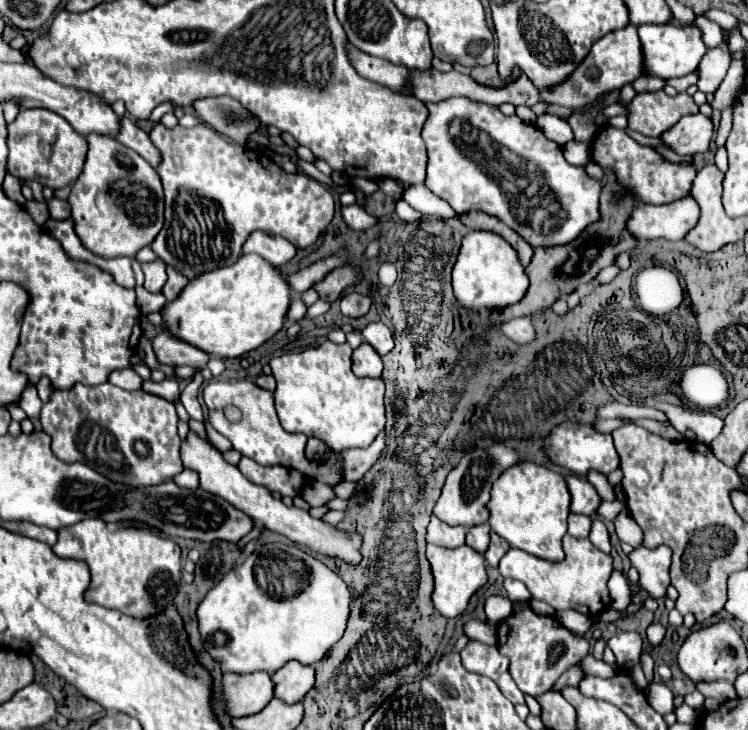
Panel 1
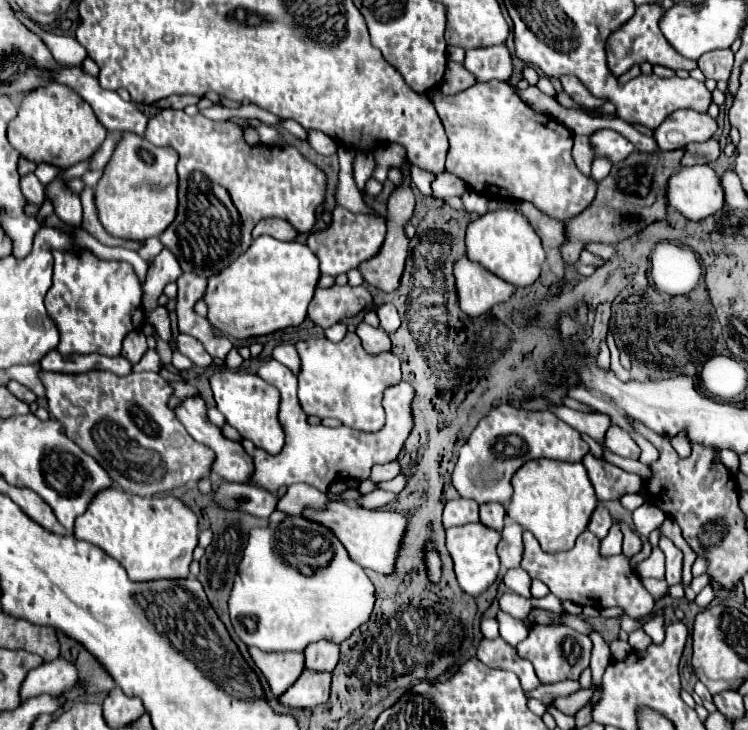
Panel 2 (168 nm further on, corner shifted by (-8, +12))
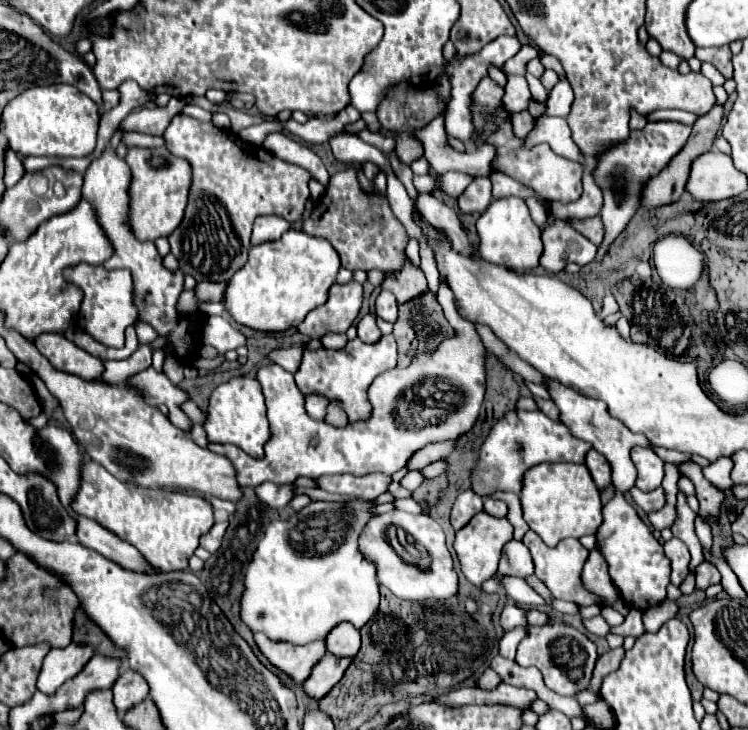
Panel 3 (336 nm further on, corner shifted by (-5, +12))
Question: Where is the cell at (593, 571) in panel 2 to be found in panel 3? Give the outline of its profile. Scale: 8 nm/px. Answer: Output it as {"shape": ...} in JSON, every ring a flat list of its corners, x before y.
{"shape":[[527,532,523,536,523,542,525,546,531,550,531,556,533,556,533,562,535,562,535,576,549,588,549,592,559,598,559,600,567,600,567,602,575,602,579,606,589,606,589,604,599,604,597,596,587,592,581,584,581,570,583,570,583,564,587,560,587,554,589,550,585,550,579,540,575,538,565,538,561,540,561,544,557,544,555,548,549,548,545,546,545,542,535,534,535,532]]}

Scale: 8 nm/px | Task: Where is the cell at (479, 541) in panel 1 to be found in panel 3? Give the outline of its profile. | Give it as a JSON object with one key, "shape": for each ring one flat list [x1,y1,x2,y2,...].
{"shape":[[487,498,485,500,485,512,493,514,493,516,507,516,507,504,503,500,493,500,493,498]]}

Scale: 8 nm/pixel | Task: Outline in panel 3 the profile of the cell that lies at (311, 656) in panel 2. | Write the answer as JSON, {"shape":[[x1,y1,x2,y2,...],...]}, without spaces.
{"shape":[[341,622,337,628,333,628,327,638,327,652,335,656,355,656,361,646,359,630,353,628,349,622]]}

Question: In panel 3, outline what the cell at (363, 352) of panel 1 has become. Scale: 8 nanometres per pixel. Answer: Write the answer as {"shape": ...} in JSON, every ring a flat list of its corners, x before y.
{"shape":[[373,314,363,316,359,320,359,324,357,324,357,330,359,330,359,338,363,342,367,342,367,344,373,344,373,342,377,342,381,338,381,332,377,328,377,318]]}

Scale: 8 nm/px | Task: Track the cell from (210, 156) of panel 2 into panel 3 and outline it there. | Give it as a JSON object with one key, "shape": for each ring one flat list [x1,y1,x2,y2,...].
{"shape":[[185,114,173,116,163,138,167,142,165,146,169,152,173,152,179,158,189,160,189,164,193,166,193,186,189,194,189,206,185,210,185,218,181,226,169,236,169,244,171,244,171,252,179,260,179,268,185,274,191,274,197,282,201,280,227,282,237,270,245,266,247,252,249,252,251,226,257,216,277,214,289,222,295,222,303,216,303,210,309,198,309,186,307,186,309,172,305,168,289,164,273,156,261,146,243,142,231,130,219,130,213,124,199,122]]}

